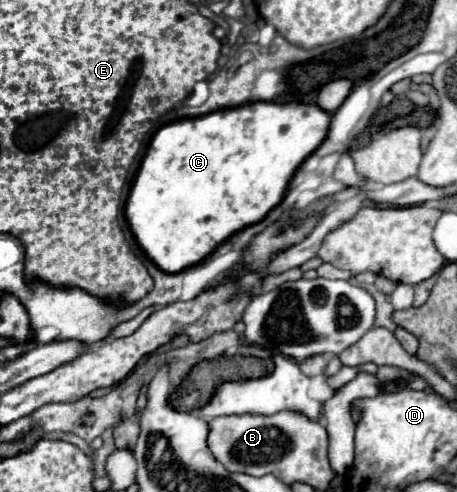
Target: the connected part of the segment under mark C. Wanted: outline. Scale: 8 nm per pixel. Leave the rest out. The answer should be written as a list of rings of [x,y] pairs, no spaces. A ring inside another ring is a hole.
[[[248,102],[162,126],[146,152],[125,207],[146,256],[168,274],[210,256],[234,232],[260,222],[286,196],[298,166],[322,144],[330,114],[304,102]]]

